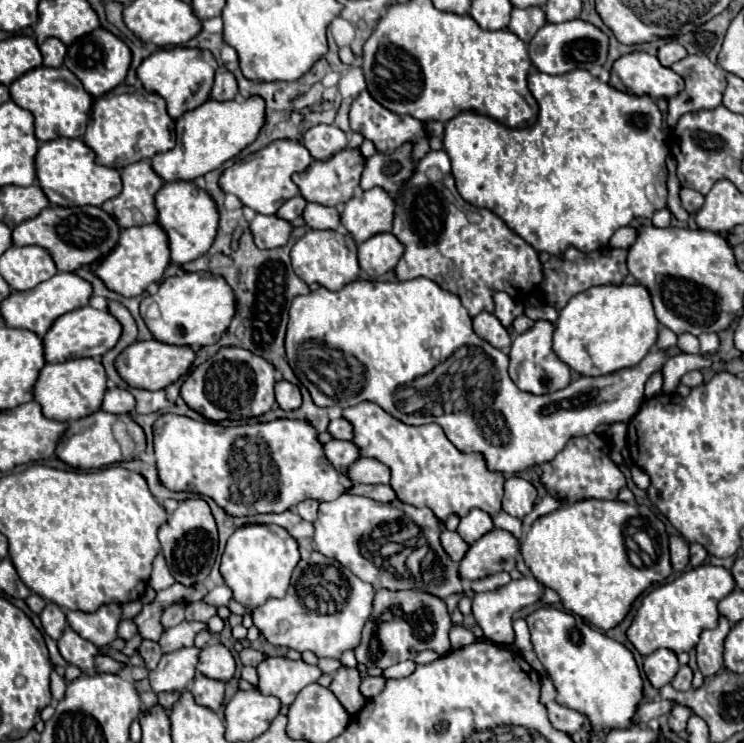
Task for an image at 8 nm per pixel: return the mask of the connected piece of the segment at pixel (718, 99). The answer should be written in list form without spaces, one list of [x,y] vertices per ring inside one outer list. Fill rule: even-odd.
[[[686,56],[670,68],[682,74],[686,88],[668,102],[668,126],[676,126],[676,120],[686,112],[714,110],[722,104],[726,70],[718,64],[712,64],[706,56]]]

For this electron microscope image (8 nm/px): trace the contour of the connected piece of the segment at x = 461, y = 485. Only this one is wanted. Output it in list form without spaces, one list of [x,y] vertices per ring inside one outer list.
[[[360,402],[342,412],[352,426],[352,442],[360,456],[376,458],[392,472],[390,486],[398,494],[396,500],[414,508],[430,508],[440,524],[450,514],[466,516],[472,508],[488,512],[492,518],[500,512],[506,474],[492,472],[482,454],[460,452],[438,424],[408,426],[386,414],[374,402]]]

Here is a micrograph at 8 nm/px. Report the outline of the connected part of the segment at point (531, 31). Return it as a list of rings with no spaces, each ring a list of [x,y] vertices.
[[[514,8],[508,30],[514,32],[522,42],[530,42],[538,28],[546,24],[546,14],[542,8]]]

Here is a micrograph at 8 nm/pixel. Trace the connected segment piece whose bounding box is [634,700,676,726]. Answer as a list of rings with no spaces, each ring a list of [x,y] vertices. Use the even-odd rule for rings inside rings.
[[[672,700],[646,702],[646,704],[642,704],[642,706],[638,708],[638,712],[636,712],[636,716],[634,716],[634,724],[646,726],[648,720],[658,718],[658,716],[662,716],[662,714],[668,714],[668,712],[674,708],[674,704],[676,704],[676,702],[672,702]]]

